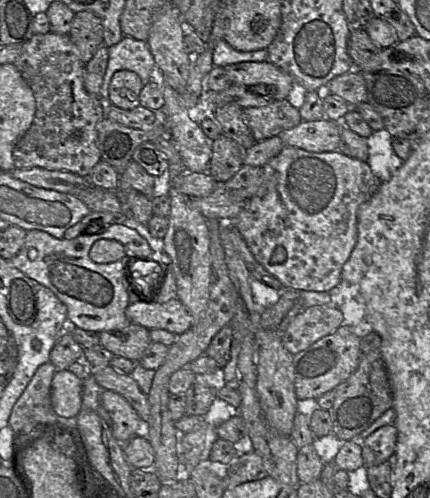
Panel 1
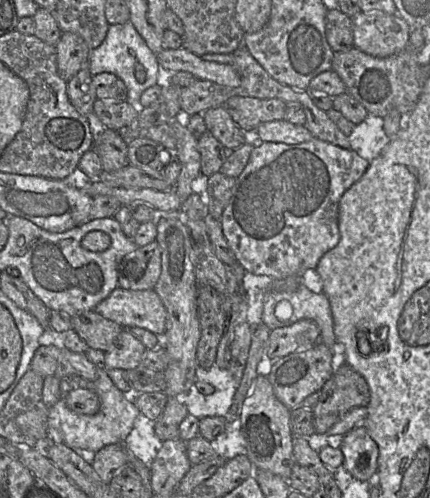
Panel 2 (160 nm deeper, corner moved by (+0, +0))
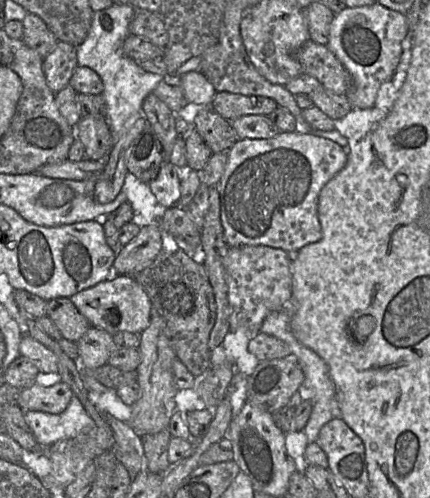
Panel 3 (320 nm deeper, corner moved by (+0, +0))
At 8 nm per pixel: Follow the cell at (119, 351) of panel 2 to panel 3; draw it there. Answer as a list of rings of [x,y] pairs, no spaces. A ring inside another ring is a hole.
[[[92,326],[75,343],[79,354],[78,363],[82,368],[107,364],[111,353],[120,347],[115,344],[112,334]]]

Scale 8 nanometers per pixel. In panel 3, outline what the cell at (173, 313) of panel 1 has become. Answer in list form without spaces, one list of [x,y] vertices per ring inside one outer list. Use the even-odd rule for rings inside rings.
[[[129,275],[104,280],[72,295],[70,301],[95,328],[110,334],[132,332],[140,334],[150,324],[152,304],[143,287]]]

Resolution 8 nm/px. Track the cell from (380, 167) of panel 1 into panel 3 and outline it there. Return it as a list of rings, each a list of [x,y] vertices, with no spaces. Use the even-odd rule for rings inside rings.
[[[375,106],[367,109],[352,109],[345,117],[341,119],[334,119],[335,130],[348,140],[345,151],[349,151],[357,142],[364,138],[385,118],[385,112],[376,108]]]

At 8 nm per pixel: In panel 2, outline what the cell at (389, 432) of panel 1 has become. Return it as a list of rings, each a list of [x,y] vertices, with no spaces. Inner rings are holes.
[[[363,425],[348,431],[339,447],[343,453],[342,466],[356,479],[368,481],[377,471],[379,450]]]

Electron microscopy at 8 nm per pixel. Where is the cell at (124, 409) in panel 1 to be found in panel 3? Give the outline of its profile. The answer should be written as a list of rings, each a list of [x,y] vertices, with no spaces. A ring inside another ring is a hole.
[[[64,382],[53,386],[34,383],[21,390],[17,404],[24,411],[60,414],[67,408],[73,396],[72,390]]]

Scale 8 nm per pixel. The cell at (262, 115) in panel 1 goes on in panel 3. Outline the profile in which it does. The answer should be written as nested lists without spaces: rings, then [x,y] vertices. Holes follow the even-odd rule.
[[[218,92],[210,107],[224,119],[232,122],[242,116],[268,116],[278,107],[278,104],[269,97]]]

